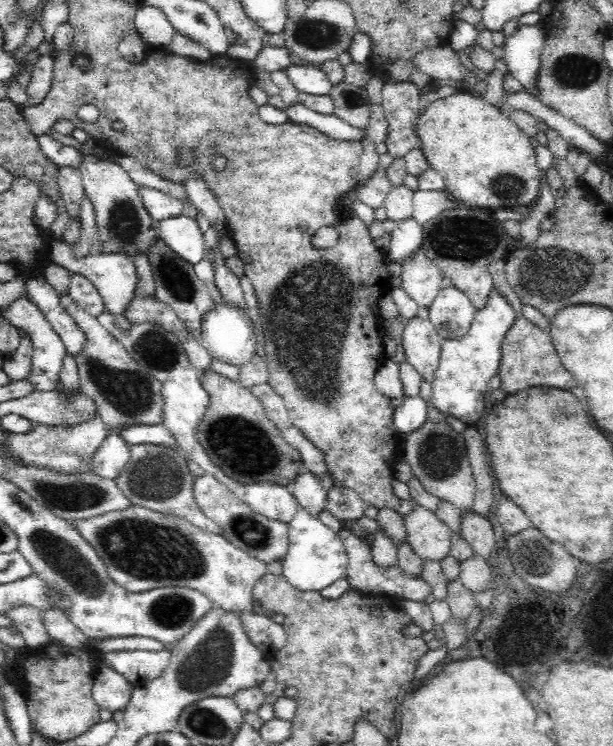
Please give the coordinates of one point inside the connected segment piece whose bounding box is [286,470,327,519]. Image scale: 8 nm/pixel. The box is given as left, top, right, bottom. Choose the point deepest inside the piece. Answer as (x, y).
(307, 489)

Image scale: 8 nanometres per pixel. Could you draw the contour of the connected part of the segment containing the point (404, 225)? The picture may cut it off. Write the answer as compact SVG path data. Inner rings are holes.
M412 216L397 222L395 229L390 232L390 251L386 254L387 262L400 262L410 258L416 250L422 248L423 228Z

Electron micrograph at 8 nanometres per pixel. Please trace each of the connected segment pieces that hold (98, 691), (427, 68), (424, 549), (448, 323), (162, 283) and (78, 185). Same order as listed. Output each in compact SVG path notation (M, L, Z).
M101 665L95 677L92 696L95 697L99 709L108 709L113 714L125 708L136 689L138 685L124 679L108 666Z
M449 45L421 51L417 63L432 80L462 80L462 90L476 94L472 91L477 82L476 75L462 65L456 51Z
M415 504L412 512L403 517L403 523L407 542L420 560L434 562L448 556L453 532L434 511Z
M454 285L440 289L428 309L428 319L444 339L464 336L477 311L464 292Z
M160 235L154 237L153 246L148 250L147 258L155 282L155 297L172 306L189 334L199 340L202 316L215 307L215 301L210 296L207 286L196 276L193 265L179 258L160 239Z
M60 167L57 170L58 185L62 200L70 219L79 217L81 202L84 200L85 189L81 180L81 172L74 167Z

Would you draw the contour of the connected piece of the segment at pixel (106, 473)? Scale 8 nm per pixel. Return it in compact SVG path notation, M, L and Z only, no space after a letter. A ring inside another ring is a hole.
M108 434L94 456L94 474L114 481L130 463L130 445L118 434Z

